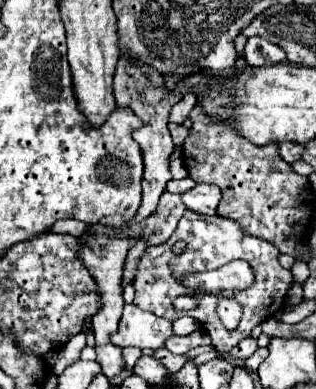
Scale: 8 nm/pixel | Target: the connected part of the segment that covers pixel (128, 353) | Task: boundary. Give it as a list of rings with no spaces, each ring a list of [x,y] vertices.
[[[124,348],[122,350],[122,358],[124,358],[124,370],[132,370],[136,360],[142,356],[142,350],[136,348]]]

